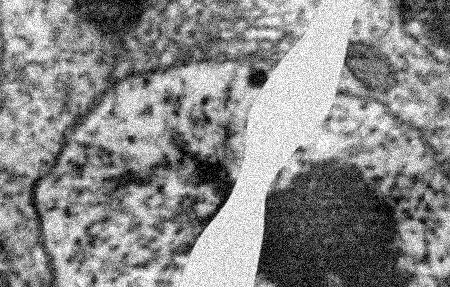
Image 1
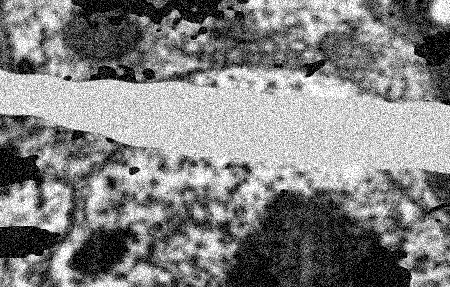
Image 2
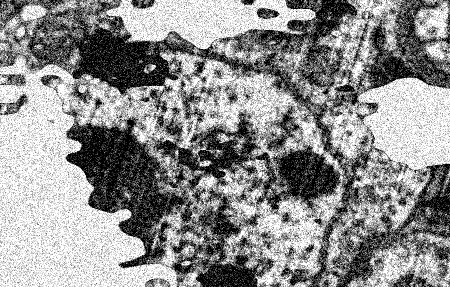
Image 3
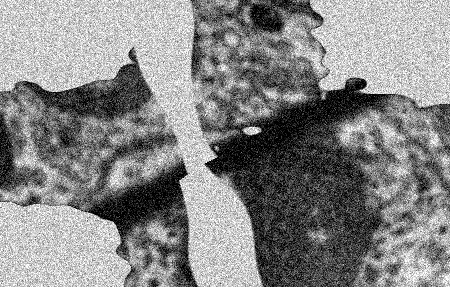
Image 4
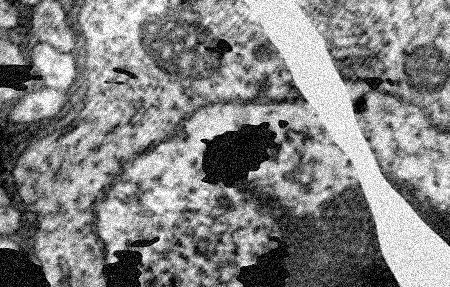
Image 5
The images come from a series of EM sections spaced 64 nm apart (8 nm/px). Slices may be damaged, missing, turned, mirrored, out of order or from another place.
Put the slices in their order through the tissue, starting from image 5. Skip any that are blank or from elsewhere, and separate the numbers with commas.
5, 1, 2, 3, 4

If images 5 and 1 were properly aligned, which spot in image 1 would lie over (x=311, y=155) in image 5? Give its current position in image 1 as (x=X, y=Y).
(x=235, y=114)

